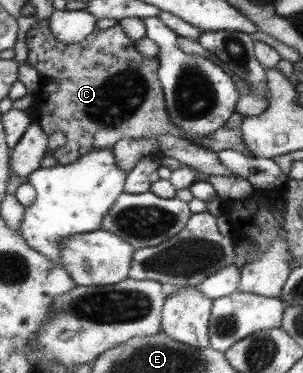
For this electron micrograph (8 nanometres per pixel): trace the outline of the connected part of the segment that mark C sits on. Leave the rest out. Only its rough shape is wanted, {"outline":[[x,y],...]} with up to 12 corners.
{"outline":[[116,24],[25,33],[37,124],[56,164],[170,134],[246,155],[243,115],[206,136],[164,110],[158,61]]}

